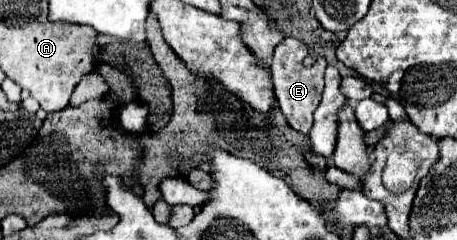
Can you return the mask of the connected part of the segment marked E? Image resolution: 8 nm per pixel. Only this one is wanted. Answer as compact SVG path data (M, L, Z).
M286 36L284 42L280 42L276 46L274 60L272 60L272 66L270 66L278 106L280 106L282 114L286 116L288 124L294 130L300 130L302 134L308 134L308 130L312 126L312 112L316 110L316 106L320 102L320 94L322 94L322 88L324 88L324 70L326 70L326 60L324 58L318 58L314 62L314 66L309 68L304 66L302 60L306 56L308 56L308 48L300 40Z

